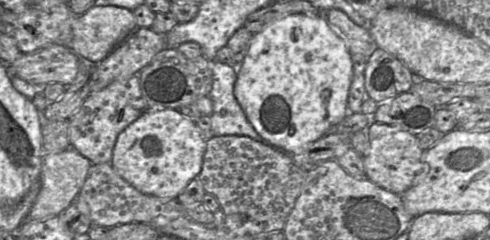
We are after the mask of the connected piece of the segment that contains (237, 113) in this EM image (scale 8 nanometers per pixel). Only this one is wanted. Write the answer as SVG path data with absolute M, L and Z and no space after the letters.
M218 61L213 63L213 84L209 94L213 103L213 112L210 116L213 135L247 136L271 146L254 129L234 95L234 87L241 66L242 63L231 66Z

